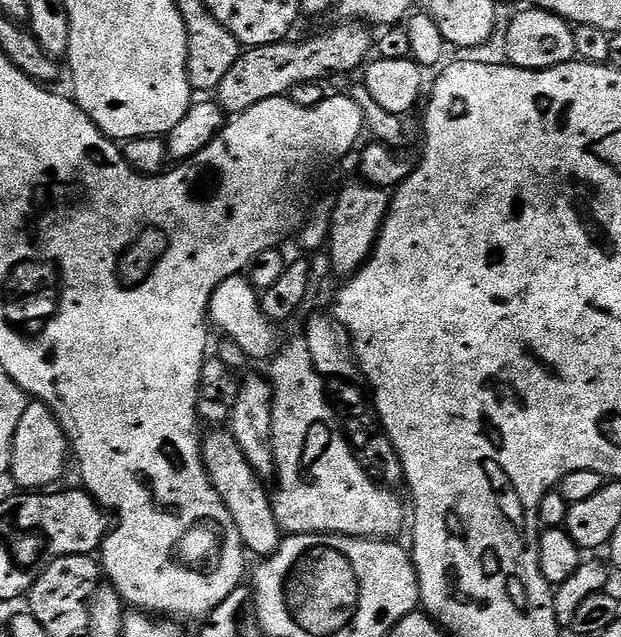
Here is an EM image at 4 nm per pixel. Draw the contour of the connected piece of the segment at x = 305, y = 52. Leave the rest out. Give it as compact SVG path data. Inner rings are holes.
M354 20L339 25L343 26L328 34L319 34L308 42L284 40L244 49L217 91L217 101L223 107L224 115L234 116L253 108L253 104L261 104L261 100L290 95L293 88L306 82L323 82L334 74L351 74L359 65L360 69L373 54L372 31Z

